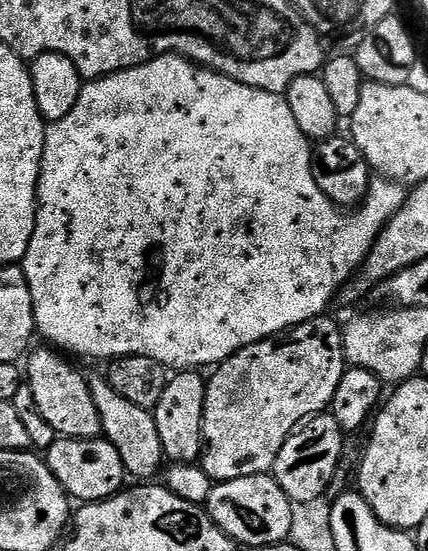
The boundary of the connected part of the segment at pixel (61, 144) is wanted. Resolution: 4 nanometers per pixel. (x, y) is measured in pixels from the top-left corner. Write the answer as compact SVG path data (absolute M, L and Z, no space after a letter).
M173 54L157 56L156 59L149 60L147 64L141 64L123 72L113 72L110 76L101 76L98 80L83 83L82 93L80 98L76 98L76 106L72 106L72 111L64 118L53 121L46 129L42 169L38 175L36 226L34 227L32 242L28 246L26 256L20 261L22 272L28 278L28 290L32 290L34 327L37 335L39 337L43 336L46 339L43 341L49 342L55 349L65 350L67 353L75 352L78 356L95 356L96 359L103 360L103 362L109 362L119 356L143 356L144 358L152 358L156 362L160 362L167 370L202 370L205 369L205 364L217 366L222 361L227 360L232 354L236 354L241 348L247 348L261 340L269 340L272 336L278 336L281 332L295 328L297 324L306 324L308 321L323 315L327 311L326 307L333 302L334 295L338 291L339 295L353 281L350 279L356 276L362 265L366 263L366 256L370 253L371 246L377 242L378 236L385 228L386 223L402 209L408 192L397 180L374 178L371 179L370 190L361 204L357 205L353 210L340 208L326 197L324 190L320 190L320 186L316 186L316 178L312 178L312 166L310 165L311 151L312 141L303 134L300 126L296 126L296 118L292 115L292 110L288 110L288 102L285 95L277 96L271 92L256 90L244 82L236 82L224 74L214 72L211 68L201 67L195 64L193 60L185 60L182 56Z

